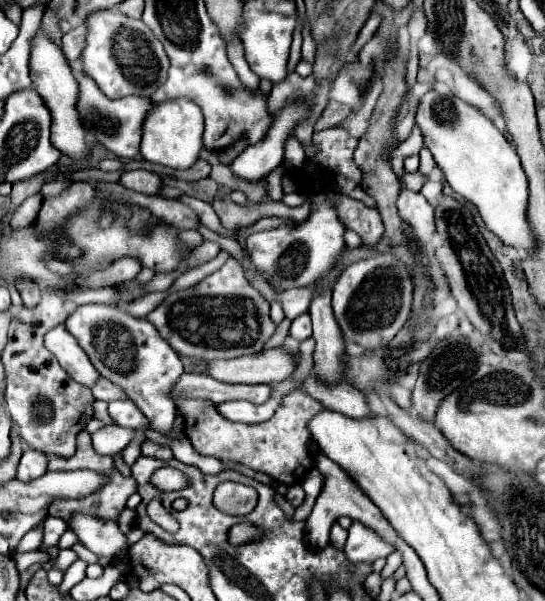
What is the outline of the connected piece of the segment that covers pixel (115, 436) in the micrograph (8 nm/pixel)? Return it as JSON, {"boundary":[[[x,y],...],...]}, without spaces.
{"boundary":[[[119,426],[117,428],[101,428],[101,430],[93,432],[91,438],[93,438],[93,448],[99,454],[115,456],[131,442],[131,438],[135,438],[135,430],[123,430]]]}

